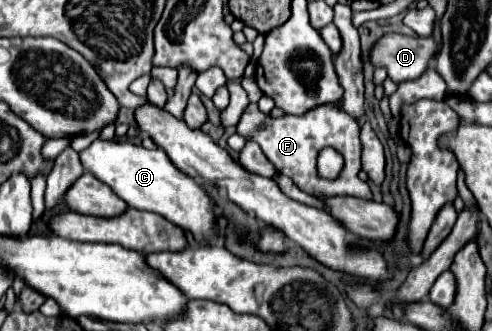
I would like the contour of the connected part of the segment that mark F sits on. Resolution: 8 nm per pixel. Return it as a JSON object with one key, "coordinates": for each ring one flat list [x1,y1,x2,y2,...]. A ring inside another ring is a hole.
{"coordinates":[[343,100,322,107,312,109,306,115,284,115,280,119,272,119,268,115,264,115,258,105,250,103,238,123,238,133,242,137,252,137,262,151,266,153,268,161,276,167,278,173,288,175,302,191,306,191,308,195,326,195,326,197,334,197,334,195,352,195,352,197,360,197,360,199,372,199,370,187,368,183,358,179,360,173,360,127,356,125,354,119,350,119,350,115,346,115,339,108,343,105],[324,147,334,147,342,157,344,157,344,167,342,167,342,175,338,175,338,179,322,179,318,175,316,169,316,159,318,153]]}

